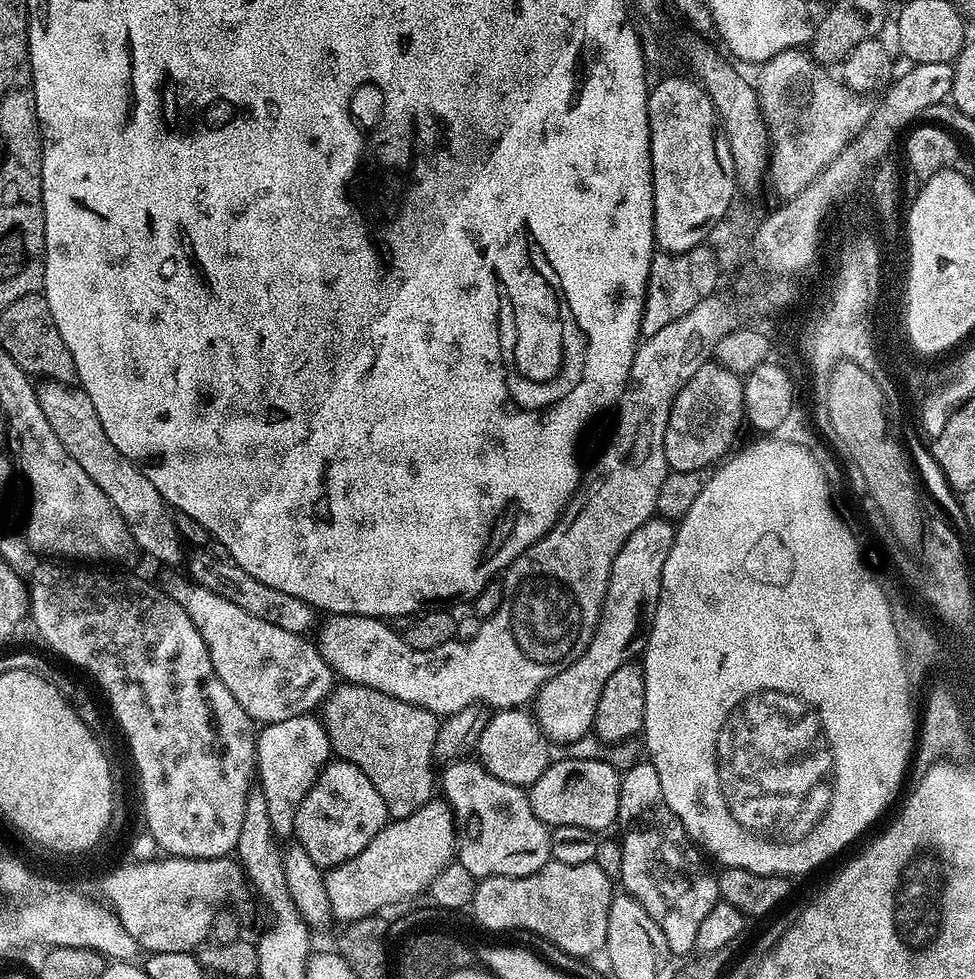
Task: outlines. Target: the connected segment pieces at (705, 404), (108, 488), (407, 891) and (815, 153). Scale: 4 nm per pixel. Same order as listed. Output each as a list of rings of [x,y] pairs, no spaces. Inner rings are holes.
[[[721,364],[702,365],[674,398],[670,422],[666,422],[664,449],[669,469],[674,472],[711,469],[729,455],[728,447],[735,442],[740,423],[743,425],[745,420],[744,380]]]
[[[55,382],[49,383],[47,387],[48,393],[44,392],[40,397],[42,414],[46,414],[54,434],[58,434],[58,442],[66,446],[66,454],[70,454],[70,458],[74,458],[74,462],[86,470],[94,486],[98,486],[98,490],[110,498],[112,508],[122,514],[137,549],[143,555],[145,552],[164,564],[178,563],[184,556],[185,545],[172,521],[172,512],[166,507],[158,490],[154,490],[154,482],[150,482],[150,478],[146,478],[146,474],[142,474],[132,461],[114,450],[114,442],[106,438],[106,430],[102,430],[102,422],[98,422],[98,410],[94,410],[94,402],[90,402],[83,390],[73,390]]]
[[[433,798],[418,810],[414,810],[414,814],[385,824],[382,831],[374,834],[374,838],[370,842],[370,846],[366,846],[366,850],[362,850],[354,858],[336,865],[335,868],[327,869],[323,873],[331,915],[335,919],[344,920],[342,922],[375,917],[376,911],[386,907],[387,904],[400,904],[403,900],[418,895],[419,892],[425,893],[428,885],[441,869],[447,864],[453,863],[455,851],[456,833],[452,810],[448,807],[447,800]]]
[[[799,48],[782,51],[762,63],[739,60],[734,66],[741,79],[754,90],[771,144],[766,172],[782,200],[794,195],[796,188],[800,188],[800,184],[804,184],[804,180],[808,180],[864,120],[868,121],[869,111],[874,107],[867,95],[852,91],[837,77],[836,81],[827,76],[824,73],[827,71],[807,51]]]

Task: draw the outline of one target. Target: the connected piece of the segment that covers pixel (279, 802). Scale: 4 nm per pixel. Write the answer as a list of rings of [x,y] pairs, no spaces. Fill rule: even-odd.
[[[313,715],[295,716],[265,725],[256,739],[256,776],[258,788],[266,798],[272,831],[277,837],[293,835],[296,812],[315,784],[322,765],[331,757],[331,744],[323,723]]]

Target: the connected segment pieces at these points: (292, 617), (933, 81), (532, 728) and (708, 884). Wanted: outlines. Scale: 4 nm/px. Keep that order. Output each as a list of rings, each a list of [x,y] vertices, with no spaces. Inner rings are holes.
[[[211,551],[193,552],[196,553],[190,564],[191,579],[206,590],[214,590],[218,598],[226,598],[226,602],[234,602],[234,606],[246,610],[246,614],[254,614],[254,618],[262,618],[262,622],[274,622],[274,626],[282,626],[282,630],[304,634],[312,623],[317,623],[317,613],[309,604],[302,602],[302,598],[294,598],[294,594],[285,594],[282,590],[274,590],[274,586],[266,586],[266,582],[258,582],[254,574],[246,574],[246,570],[228,560],[219,560],[212,556]]]
[[[930,62],[929,64],[912,64],[909,72],[904,72],[893,79],[890,87],[883,93],[884,105],[879,105],[874,114],[872,126],[866,130],[864,136],[864,152],[868,152],[868,160],[872,156],[880,156],[880,148],[888,144],[888,134],[891,129],[907,129],[913,123],[912,119],[919,121],[927,108],[947,101],[952,95],[952,83],[955,80],[955,70],[952,64],[946,62]]]
[[[505,708],[493,711],[478,738],[475,751],[480,763],[490,774],[494,774],[494,778],[502,778],[502,782],[527,789],[535,780],[542,778],[542,774],[548,769],[550,741],[534,719],[533,713],[524,711],[528,710]]]
[[[641,762],[633,768],[623,769],[618,820],[621,825],[628,824],[620,844],[623,891],[634,897],[646,914],[658,922],[658,930],[666,934],[672,953],[678,958],[687,957],[687,952],[695,949],[702,918],[706,918],[720,900],[720,886],[714,872],[712,876],[711,870],[704,865],[701,849],[692,843],[674,810],[666,806],[662,785],[658,783],[658,770],[654,770],[652,764]]]

